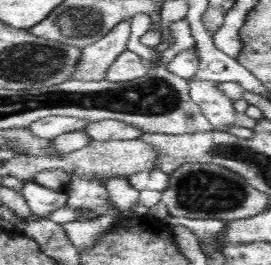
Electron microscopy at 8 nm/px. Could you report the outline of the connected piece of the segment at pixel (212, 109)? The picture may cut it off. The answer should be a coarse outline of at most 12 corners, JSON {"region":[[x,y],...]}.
{"region":[[189,79],[190,96],[216,131],[234,126],[234,103],[219,82]]}

